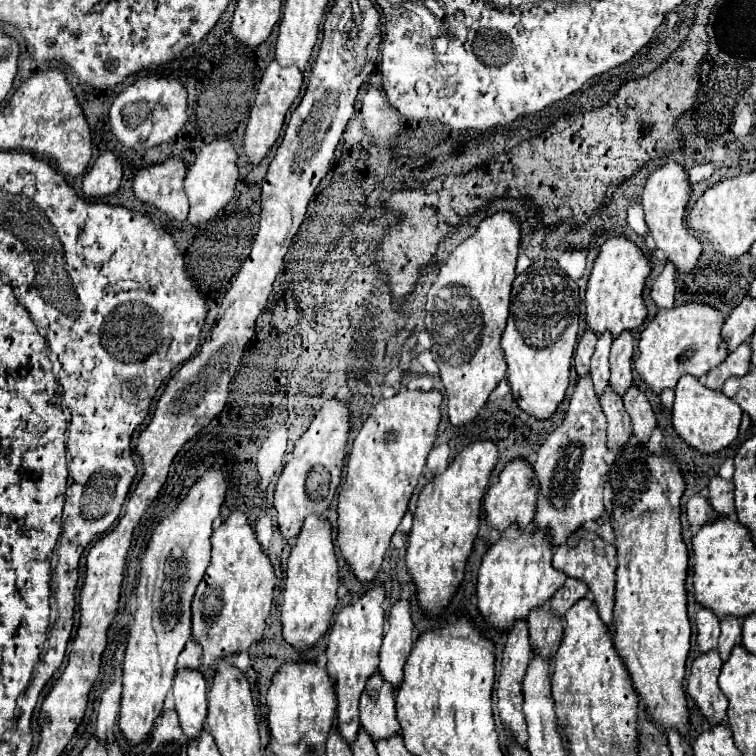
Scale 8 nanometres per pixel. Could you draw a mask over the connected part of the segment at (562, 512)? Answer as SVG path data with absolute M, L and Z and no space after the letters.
M584 374L570 398L564 422L544 440L538 450L538 460L534 462L534 472L542 488L536 508L536 526L552 528L554 546L564 544L570 532L578 530L584 522L598 520L604 512L602 476L608 472L608 464L604 460L608 452L608 446L604 444L606 426L608 422L594 392L592 378L590 374Z

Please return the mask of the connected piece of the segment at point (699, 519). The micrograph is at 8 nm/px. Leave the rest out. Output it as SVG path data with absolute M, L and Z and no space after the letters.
M694 494L688 504L686 504L686 514L688 514L688 522L690 526L702 526L708 520L714 518L714 510L708 504L708 498L704 494Z

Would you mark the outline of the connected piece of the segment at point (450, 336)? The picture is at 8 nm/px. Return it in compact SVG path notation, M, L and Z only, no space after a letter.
M500 210L484 218L476 232L446 258L438 270L436 282L428 290L424 322L432 338L434 362L446 386L448 416L454 426L474 420L490 392L506 378L500 336L508 318L518 250L520 220L512 212Z

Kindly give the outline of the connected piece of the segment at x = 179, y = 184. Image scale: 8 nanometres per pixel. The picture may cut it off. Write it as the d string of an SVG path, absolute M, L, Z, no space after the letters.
M170 158L136 174L134 194L140 202L158 208L170 220L182 222L188 214L188 198L184 194L186 166L180 158Z

